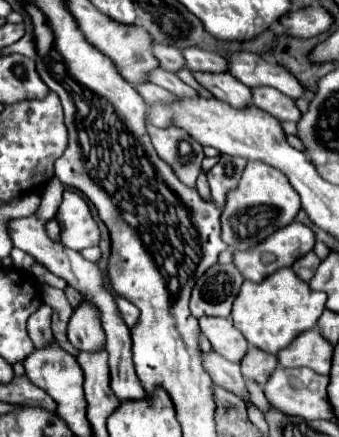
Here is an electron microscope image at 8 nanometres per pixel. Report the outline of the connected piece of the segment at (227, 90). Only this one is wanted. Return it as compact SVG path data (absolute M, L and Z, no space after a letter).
M194 74L196 80L210 90L222 102L228 102L234 108L248 108L252 106L252 88L244 86L232 74Z

